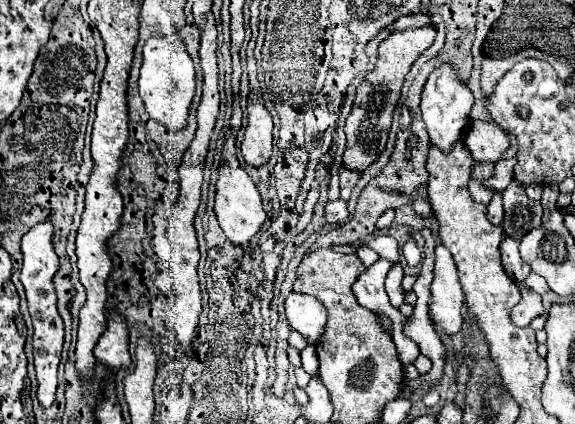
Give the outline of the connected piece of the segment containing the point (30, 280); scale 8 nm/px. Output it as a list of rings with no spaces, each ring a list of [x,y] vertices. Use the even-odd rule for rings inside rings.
[[[40,222],[32,226],[22,236],[22,254],[24,254],[24,266],[20,272],[20,282],[26,290],[28,298],[28,310],[34,324],[34,364],[36,364],[36,378],[38,378],[38,400],[44,408],[54,404],[54,392],[56,392],[56,372],[60,364],[60,352],[64,342],[64,322],[56,310],[56,288],[54,288],[54,274],[60,268],[58,254],[54,252],[54,226],[52,222]]]

